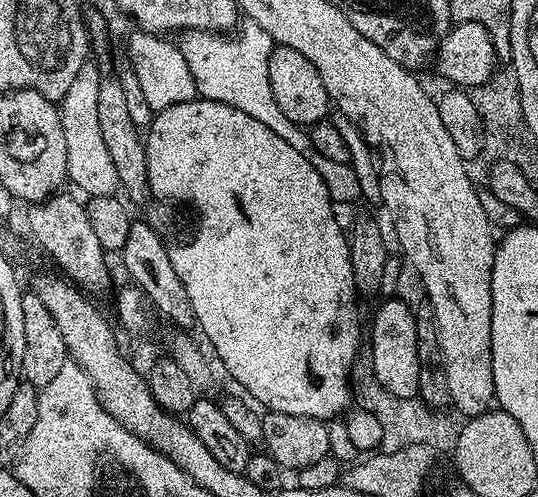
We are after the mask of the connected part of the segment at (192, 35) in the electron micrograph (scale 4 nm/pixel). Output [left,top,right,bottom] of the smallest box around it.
[178,19,360,206]

